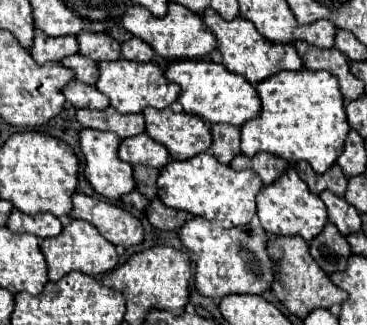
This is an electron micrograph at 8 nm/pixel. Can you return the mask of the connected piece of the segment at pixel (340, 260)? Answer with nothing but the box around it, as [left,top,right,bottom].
[309,223,351,273]

